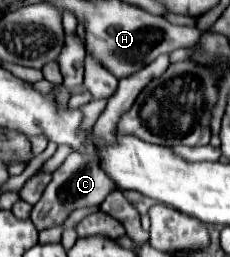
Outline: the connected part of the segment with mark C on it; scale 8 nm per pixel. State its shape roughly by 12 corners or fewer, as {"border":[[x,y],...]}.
{"border":[[72,151],[30,219],[38,231],[100,205],[116,183]]}

